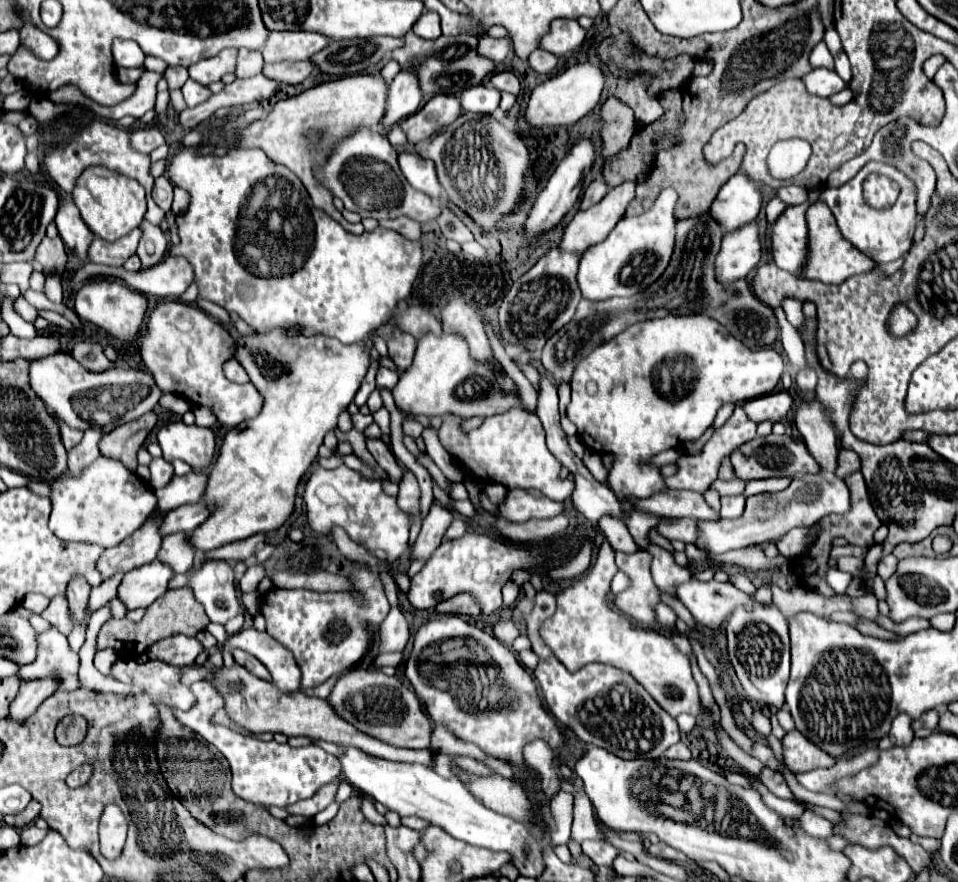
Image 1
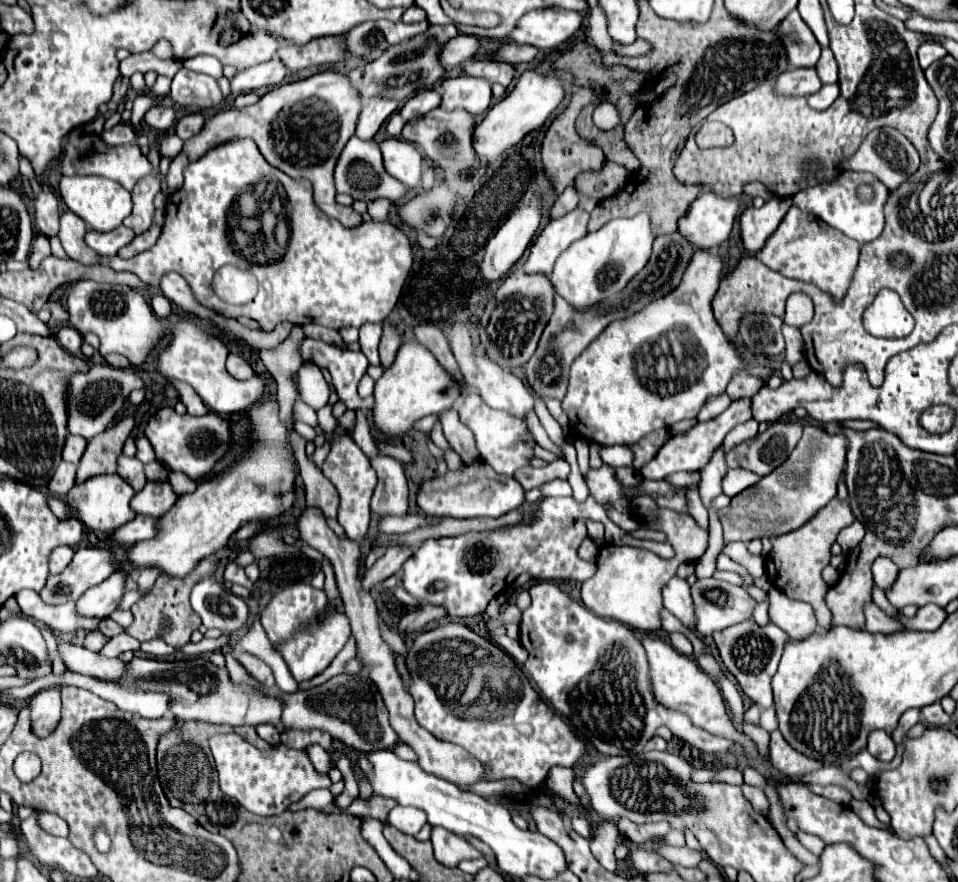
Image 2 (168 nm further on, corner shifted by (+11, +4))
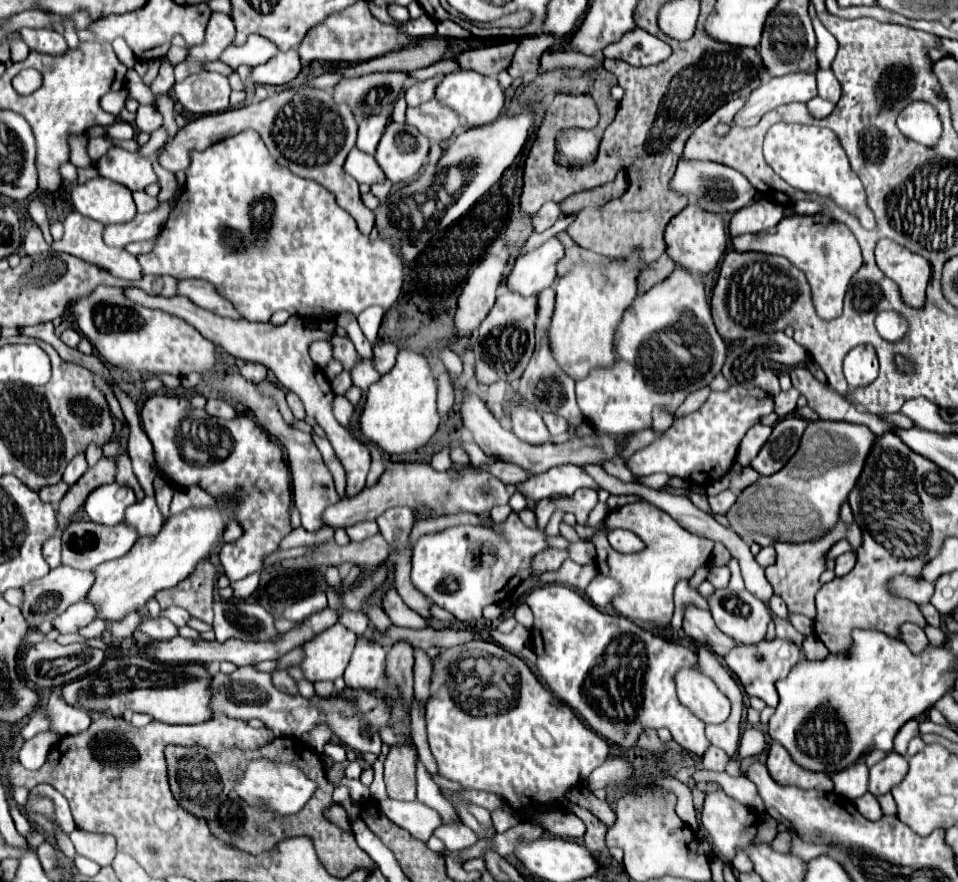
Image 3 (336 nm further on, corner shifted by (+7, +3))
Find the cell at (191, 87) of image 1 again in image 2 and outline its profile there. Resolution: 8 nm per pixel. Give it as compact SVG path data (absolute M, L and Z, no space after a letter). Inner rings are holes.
M180 69L172 79L172 93L174 103L188 105L188 107L214 107L222 101L222 93L218 83L210 75L200 75L188 69Z

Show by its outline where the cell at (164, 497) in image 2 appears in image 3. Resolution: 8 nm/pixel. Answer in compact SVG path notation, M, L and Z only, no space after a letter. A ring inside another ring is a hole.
M144 498L142 502L132 504L126 510L126 520L128 522L124 522L124 524L132 526L140 538L142 536L144 538L154 538L164 524L164 516L158 510L154 498Z

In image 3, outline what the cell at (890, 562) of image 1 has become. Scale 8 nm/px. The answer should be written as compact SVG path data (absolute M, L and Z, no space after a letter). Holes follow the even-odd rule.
M896 576L890 584L890 588L908 600L914 600L916 604L928 604L934 594L934 584L926 580L912 580L908 576Z

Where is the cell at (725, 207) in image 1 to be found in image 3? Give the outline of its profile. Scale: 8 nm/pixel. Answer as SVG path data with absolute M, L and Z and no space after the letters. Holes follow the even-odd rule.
M688 204L680 214L676 214L668 222L664 242L666 242L666 254L668 258L672 258L676 266L682 266L684 270L696 276L706 276L716 268L720 258L724 256L728 234L720 214L706 214L706 210L700 210L696 204Z

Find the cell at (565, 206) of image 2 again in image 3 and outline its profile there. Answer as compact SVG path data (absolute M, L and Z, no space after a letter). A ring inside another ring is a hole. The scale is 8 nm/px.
M546 202L534 216L532 216L532 228L534 232L548 230L556 220L560 218L560 208L556 202Z

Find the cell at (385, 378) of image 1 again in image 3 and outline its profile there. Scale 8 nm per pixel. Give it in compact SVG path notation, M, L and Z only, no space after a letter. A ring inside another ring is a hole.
M370 306L370 308L366 308L364 312L358 314L358 324L360 324L364 336L366 336L372 344L376 342L382 316L384 316L384 310L382 310L380 306Z

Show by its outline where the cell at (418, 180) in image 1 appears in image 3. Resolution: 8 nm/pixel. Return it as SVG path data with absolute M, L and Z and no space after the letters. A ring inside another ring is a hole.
M390 122L384 130L374 158L394 184L412 182L426 164L428 150L428 136L420 134L414 126L406 122Z

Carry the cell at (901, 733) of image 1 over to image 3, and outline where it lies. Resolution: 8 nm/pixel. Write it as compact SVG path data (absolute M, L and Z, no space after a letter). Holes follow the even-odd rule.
M890 752L882 762L870 768L870 792L874 796L882 796L898 786L908 772L908 762L904 756Z

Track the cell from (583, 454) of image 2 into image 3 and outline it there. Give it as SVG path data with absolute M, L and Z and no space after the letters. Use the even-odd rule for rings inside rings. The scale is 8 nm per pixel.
M580 488L566 502L540 500L534 510L538 528L524 526L518 514L512 512L506 522L496 524L494 528L454 526L454 528L440 530L436 534L424 534L414 544L412 582L420 592L428 594L428 598L432 598L438 606L450 610L458 620L462 622L480 620L484 606L496 604L502 598L506 598L504 590L510 584L510 580L512 580L510 588L518 586L530 574L532 556L548 548L544 542L546 538L544 528L552 512L556 508L562 508L564 512L574 512L578 522L584 524L588 518L588 512L596 506L596 502L598 502L598 494L594 488Z

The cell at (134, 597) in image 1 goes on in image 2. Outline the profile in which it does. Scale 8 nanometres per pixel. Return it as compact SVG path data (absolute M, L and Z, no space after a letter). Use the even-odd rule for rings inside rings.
M116 571L100 585L88 589L76 601L78 613L84 617L106 619L112 611L116 611L118 603L122 601L122 595L126 593L126 577L128 577L126 571Z

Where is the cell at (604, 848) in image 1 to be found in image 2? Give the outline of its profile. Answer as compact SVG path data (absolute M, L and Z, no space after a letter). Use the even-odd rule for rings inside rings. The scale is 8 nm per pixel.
M574 817L572 819L572 829L578 833L578 835L582 835L584 839L592 839L592 827L590 827L590 823L584 819L584 817Z

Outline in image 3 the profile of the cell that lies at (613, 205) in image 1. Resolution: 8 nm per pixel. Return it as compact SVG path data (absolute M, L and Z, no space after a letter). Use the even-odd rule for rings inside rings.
M550 238L534 252L516 258L512 272L506 278L506 286L520 296L532 296L554 284L556 260L564 256L564 246Z

